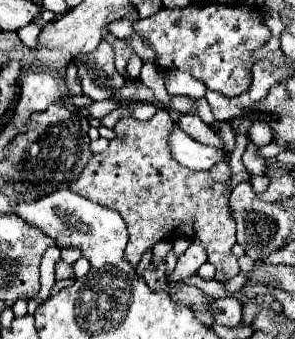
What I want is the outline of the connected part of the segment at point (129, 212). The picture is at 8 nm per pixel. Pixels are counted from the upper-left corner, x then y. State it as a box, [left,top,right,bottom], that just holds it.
[69,109,239,281]

